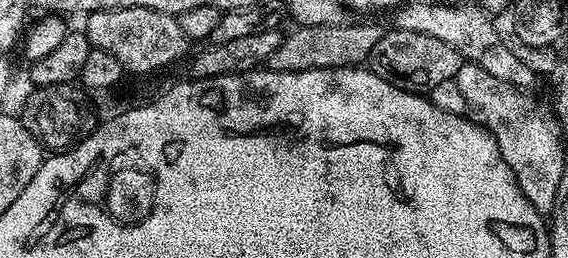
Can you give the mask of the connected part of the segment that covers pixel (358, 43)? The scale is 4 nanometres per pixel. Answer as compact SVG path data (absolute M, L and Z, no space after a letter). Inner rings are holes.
M300 25L287 37L281 36L278 46L266 62L277 73L293 73L307 69L351 69L365 64L378 43L382 29L376 25Z

